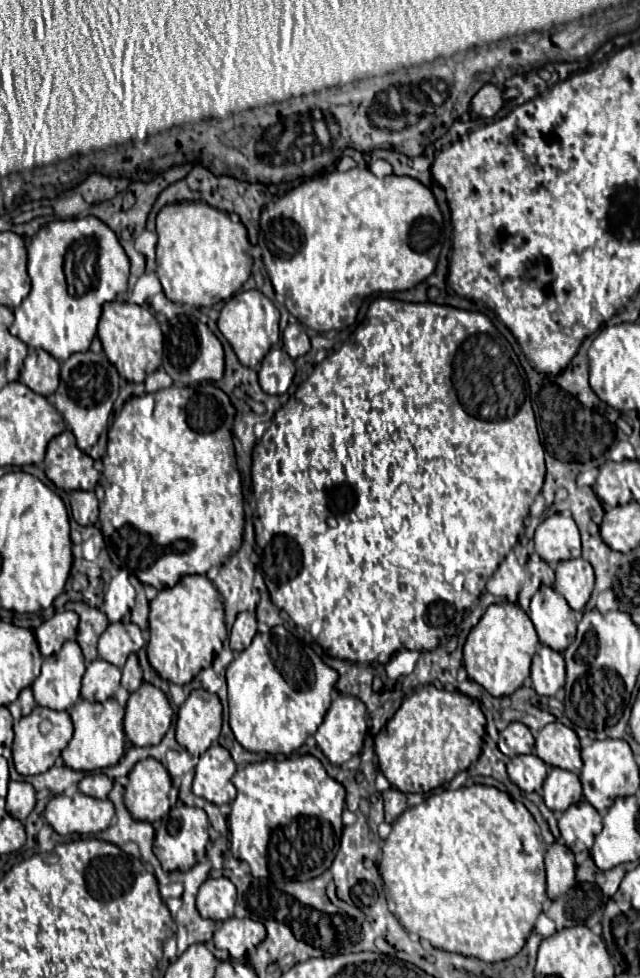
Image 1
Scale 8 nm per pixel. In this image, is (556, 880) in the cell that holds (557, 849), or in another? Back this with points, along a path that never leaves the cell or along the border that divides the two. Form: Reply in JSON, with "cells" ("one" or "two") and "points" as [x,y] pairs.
{"cells":"one","points":[[555,865]]}

